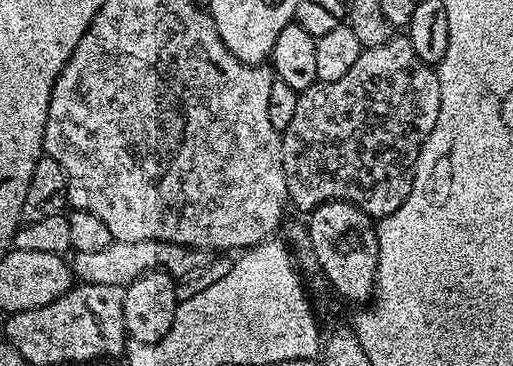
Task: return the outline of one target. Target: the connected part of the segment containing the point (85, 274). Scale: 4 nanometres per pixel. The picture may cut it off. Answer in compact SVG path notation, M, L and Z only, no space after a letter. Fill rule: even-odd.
M147 239L146 241L114 241L106 249L97 249L94 253L75 252L71 256L72 274L80 283L94 285L118 285L127 287L138 277L151 271L165 271L173 277L192 275L204 262L210 259L209 252L183 247L170 241Z

